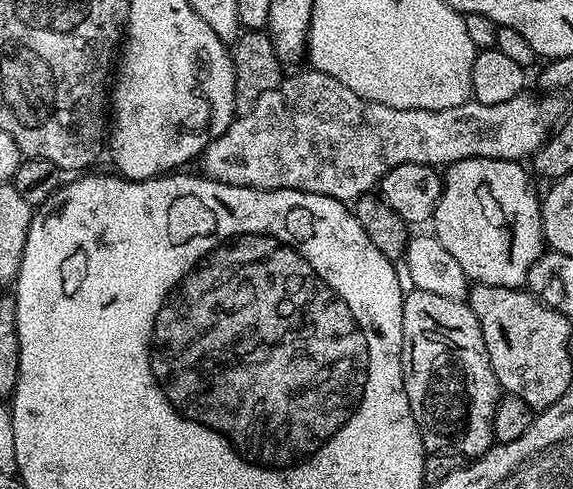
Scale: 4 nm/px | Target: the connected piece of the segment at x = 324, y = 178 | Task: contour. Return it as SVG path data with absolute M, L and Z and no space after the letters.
M317 69L310 70L303 71L300 75L288 74L277 89L269 89L269 93L265 93L257 101L257 105L253 105L253 109L248 115L241 115L234 119L226 133L214 139L203 150L201 156L201 164L203 163L203 168L201 168L202 174L208 179L217 180L219 183L228 183L229 185L237 185L238 187L256 187L262 191L289 189L290 191L304 191L305 193L324 195L325 197L333 197L334 199L342 199L344 201L354 201L360 199L363 195L374 192L379 180L385 177L385 173L389 173L389 169L397 169L397 165L409 165L412 163L413 165L429 165L430 167L439 169L444 165L450 165L457 161L465 161L473 157L523 161L526 160L526 155L527 158L534 156L535 152L549 138L547 115L543 112L542 105L530 93L518 95L509 101L501 101L501 105L485 105L484 103L468 101L461 105L453 105L453 109L441 109L440 111L434 111L433 109L405 109L401 105L390 107L389 105L381 105L380 103L363 99L357 93L353 93L353 89L341 85L341 81L337 81L337 77L329 77Z

